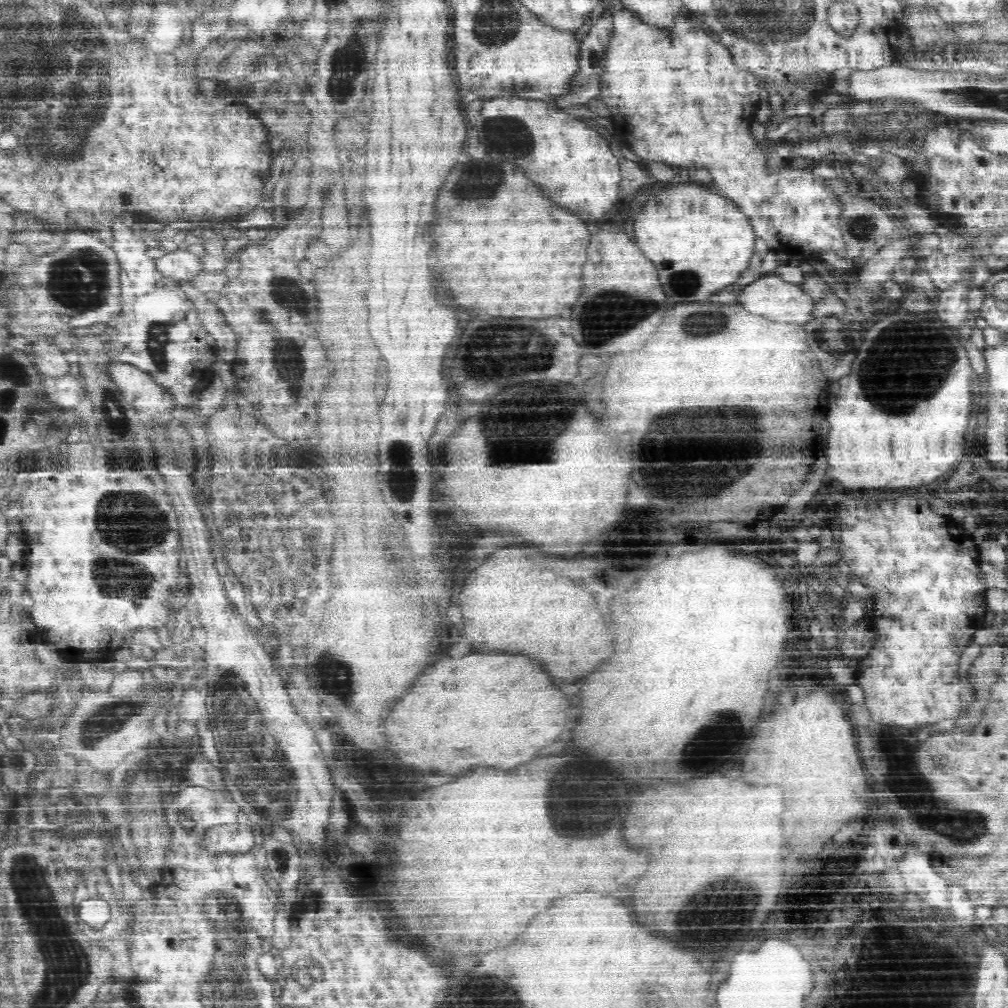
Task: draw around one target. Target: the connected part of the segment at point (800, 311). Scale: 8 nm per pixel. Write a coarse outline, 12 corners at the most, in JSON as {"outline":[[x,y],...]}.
{"outline":[[775,272],[738,300],[754,314],[812,320],[815,296]]}

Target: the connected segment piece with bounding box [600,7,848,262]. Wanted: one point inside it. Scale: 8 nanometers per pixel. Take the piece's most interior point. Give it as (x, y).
(678, 75)

